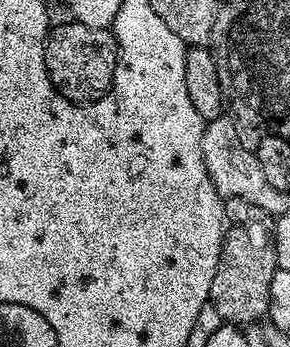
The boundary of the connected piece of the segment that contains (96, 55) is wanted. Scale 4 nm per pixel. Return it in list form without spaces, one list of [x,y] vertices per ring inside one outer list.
[[[66,20],[66,25],[54,24],[45,34],[45,66],[47,75],[51,79],[54,89],[58,89],[65,96],[66,101],[78,103],[92,103],[109,92],[119,52],[118,38],[114,37],[109,29],[87,27],[82,21]]]

